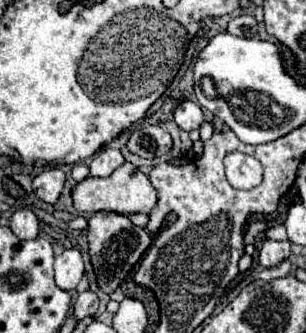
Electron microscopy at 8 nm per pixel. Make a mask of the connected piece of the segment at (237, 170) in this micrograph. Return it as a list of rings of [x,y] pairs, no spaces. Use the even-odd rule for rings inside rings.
[[[232,152],[224,158],[224,164],[226,164],[226,178],[234,188],[250,190],[258,186],[262,180],[262,164],[248,154]]]

